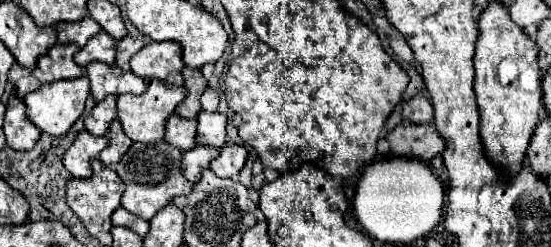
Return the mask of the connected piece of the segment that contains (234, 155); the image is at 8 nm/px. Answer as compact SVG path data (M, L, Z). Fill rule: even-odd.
M228 144L220 150L220 156L210 164L210 170L216 172L220 178L236 178L246 164L248 152L244 146Z

